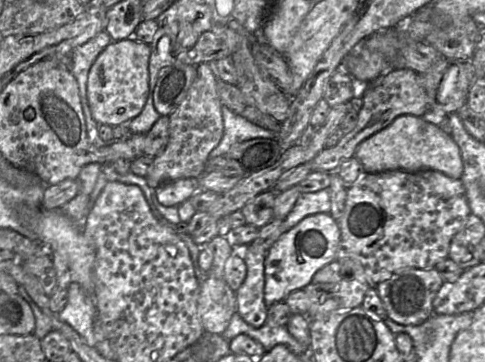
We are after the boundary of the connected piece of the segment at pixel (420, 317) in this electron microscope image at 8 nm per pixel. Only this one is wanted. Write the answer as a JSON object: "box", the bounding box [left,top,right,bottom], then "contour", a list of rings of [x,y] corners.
{"box":[375,268,444,326],"contour":[[[407,268],[377,284],[375,289],[386,311],[386,319],[403,326],[416,326],[433,315],[433,300],[443,283],[444,280],[435,268]]]}

